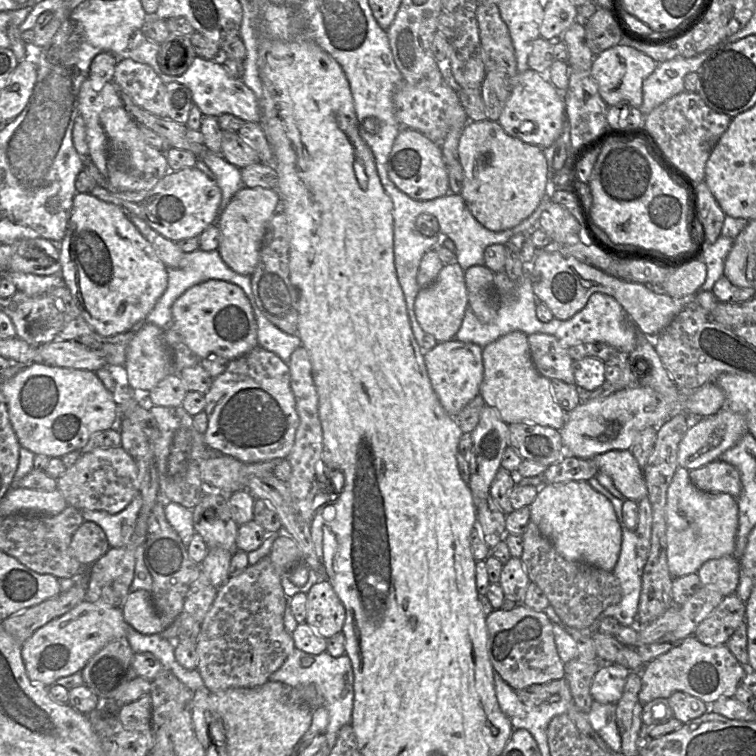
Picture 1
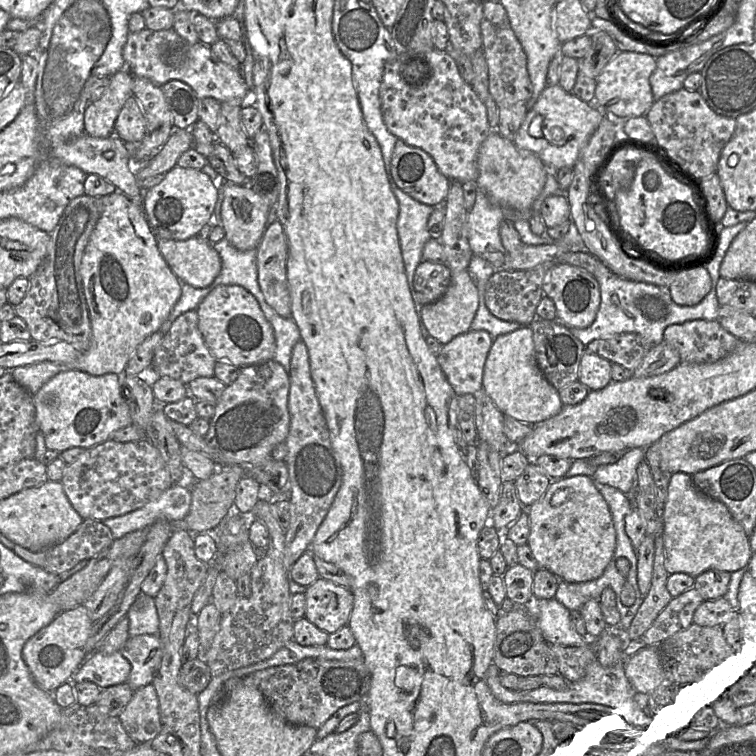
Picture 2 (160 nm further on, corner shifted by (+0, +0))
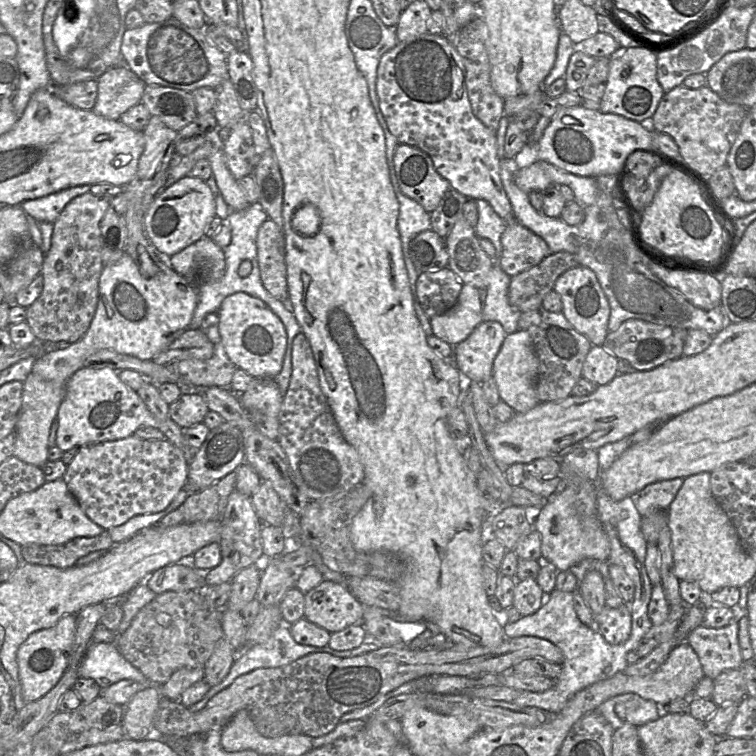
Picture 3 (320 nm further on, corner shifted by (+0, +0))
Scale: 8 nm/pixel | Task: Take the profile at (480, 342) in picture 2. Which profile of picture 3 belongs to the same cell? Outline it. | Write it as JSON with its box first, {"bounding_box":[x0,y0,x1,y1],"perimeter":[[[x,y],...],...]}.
{"bounding_box":[453,321,507,383],"perimeter":[[[482,321],[453,349],[453,362],[465,381],[482,383],[492,376],[493,362],[507,336],[496,321]]]}

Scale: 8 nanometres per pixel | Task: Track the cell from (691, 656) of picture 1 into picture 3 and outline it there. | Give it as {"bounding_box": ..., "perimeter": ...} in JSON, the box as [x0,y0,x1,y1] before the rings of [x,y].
{"bounding_box":[687,621,743,680],"perimeter":[[[736,621],[721,628],[701,625],[689,634],[687,643],[697,654],[704,676],[713,680],[726,670],[740,668],[743,658],[738,632]]]}

